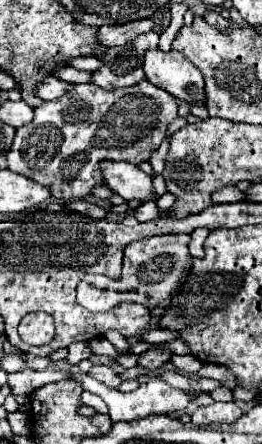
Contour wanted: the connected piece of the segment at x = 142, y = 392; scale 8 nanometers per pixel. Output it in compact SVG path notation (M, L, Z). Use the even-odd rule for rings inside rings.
M82 376L80 380L82 388L88 390L88 392L94 392L98 394L110 408L110 418L112 422L130 422L130 420L136 420L136 418L144 418L148 414L166 414L170 410L182 410L190 404L190 400L199 397L201 394L198 391L186 392L186 390L178 390L178 388L172 388L170 384L166 384L162 378L158 376L150 376L144 384L140 384L140 388L136 388L134 392L120 392L120 390L114 390L114 388L108 388L104 384L100 384L98 380L94 380L92 376Z

